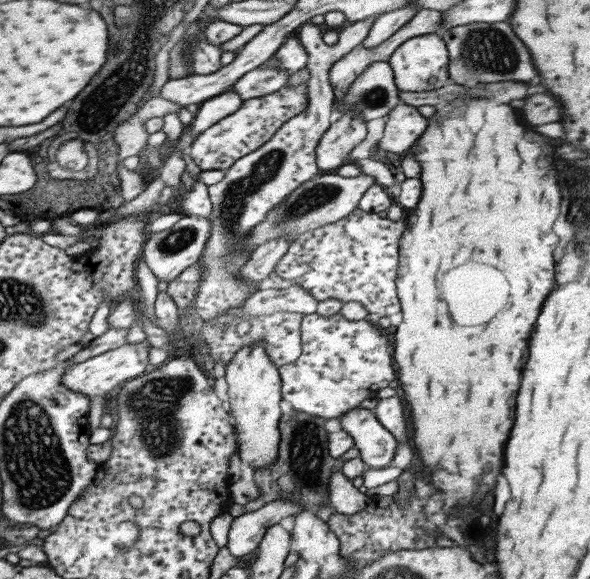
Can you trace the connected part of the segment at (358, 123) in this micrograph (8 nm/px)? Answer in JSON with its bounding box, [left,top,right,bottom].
[315,114,366,172]

